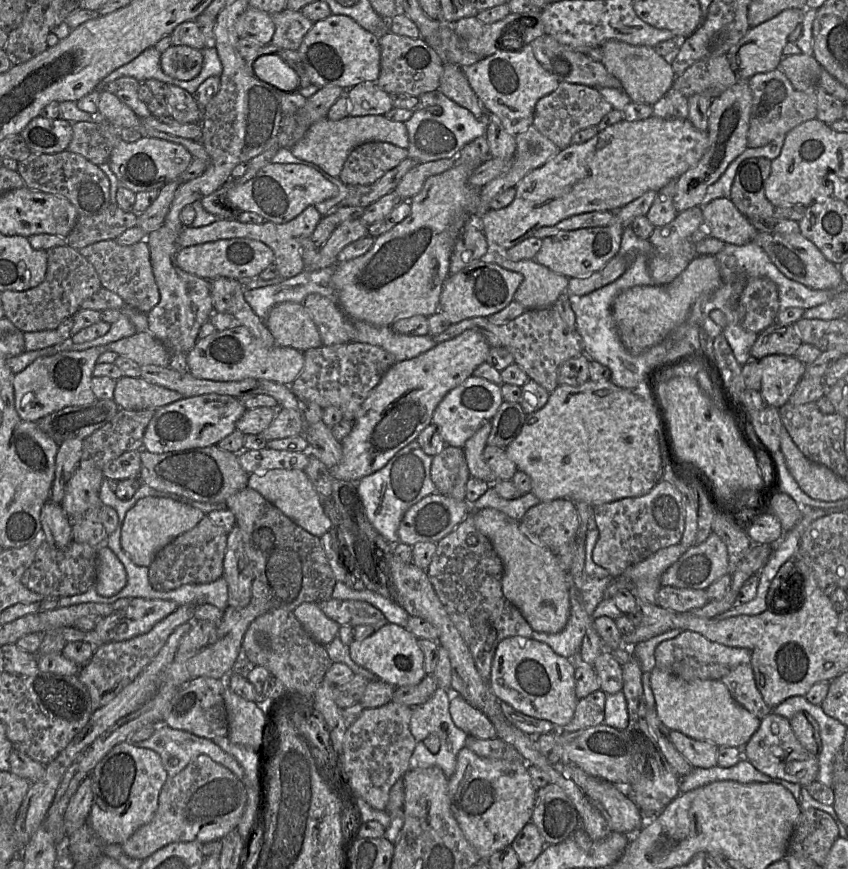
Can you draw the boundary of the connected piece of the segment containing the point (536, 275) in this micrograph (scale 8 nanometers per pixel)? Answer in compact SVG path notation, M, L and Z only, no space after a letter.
M493 249L487 259L523 275L524 279L513 299L526 310L553 307L558 297L568 287L569 278L537 263L535 259L511 261L504 257L503 251Z

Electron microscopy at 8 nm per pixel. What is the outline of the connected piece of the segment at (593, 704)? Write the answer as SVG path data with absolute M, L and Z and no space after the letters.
M601 689L580 699L572 720L560 732L574 732L603 723L607 694Z

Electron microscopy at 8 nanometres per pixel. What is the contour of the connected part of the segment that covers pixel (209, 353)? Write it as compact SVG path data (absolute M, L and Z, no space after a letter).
M237 325L198 339L187 354L187 365L189 372L198 379L229 382L253 378L290 385L303 368L304 354L291 347L265 347L246 327Z

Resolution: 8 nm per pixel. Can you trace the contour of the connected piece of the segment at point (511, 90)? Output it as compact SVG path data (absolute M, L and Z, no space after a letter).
M501 41L499 49L493 55L462 69L484 110L496 115L506 132L513 136L524 132L533 124L538 100L555 91L560 84L537 61L530 44L502 48Z

